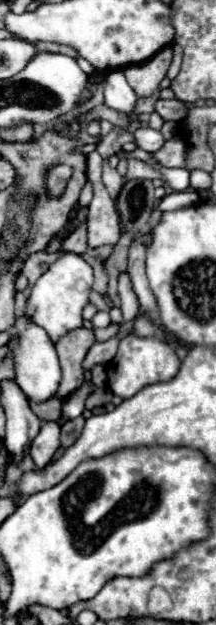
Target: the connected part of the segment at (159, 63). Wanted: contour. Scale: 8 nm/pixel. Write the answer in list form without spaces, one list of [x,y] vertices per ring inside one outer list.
[[[167,45],[155,57],[141,65],[131,65],[125,69],[127,83],[133,87],[137,97],[149,97],[159,89],[159,83],[167,77],[171,65],[171,47]]]

